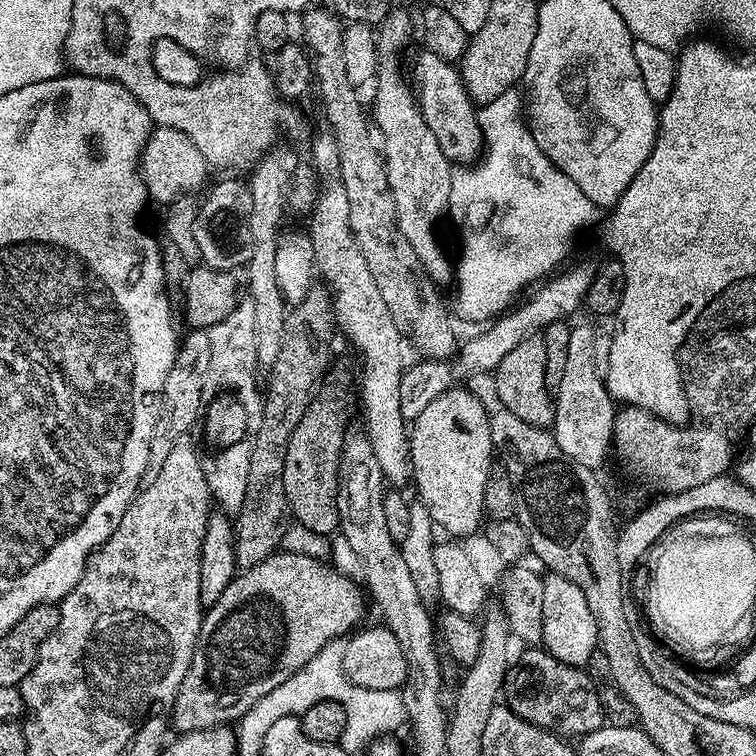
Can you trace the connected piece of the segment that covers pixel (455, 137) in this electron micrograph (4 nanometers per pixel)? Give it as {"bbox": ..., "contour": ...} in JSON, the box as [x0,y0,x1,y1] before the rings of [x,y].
{"bbox":[414,50,484,166],"contour":[[[427,50],[421,51],[416,60],[416,84],[414,95],[422,110],[422,118],[430,130],[434,130],[434,138],[438,138],[438,146],[442,146],[442,154],[453,165],[468,166],[479,161],[484,151],[484,135],[478,126],[477,105],[473,104],[464,89],[455,63],[438,58],[438,54]]]}

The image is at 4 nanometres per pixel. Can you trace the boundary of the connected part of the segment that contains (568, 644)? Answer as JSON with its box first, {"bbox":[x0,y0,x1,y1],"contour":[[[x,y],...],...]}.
{"bbox":[542,574,598,668],"contour":[[[555,574],[543,577],[542,586],[542,647],[558,662],[566,662],[575,668],[584,668],[588,659],[598,651],[596,639],[598,626],[594,626],[594,614],[590,614],[590,605],[586,603],[586,594],[570,582]]]}

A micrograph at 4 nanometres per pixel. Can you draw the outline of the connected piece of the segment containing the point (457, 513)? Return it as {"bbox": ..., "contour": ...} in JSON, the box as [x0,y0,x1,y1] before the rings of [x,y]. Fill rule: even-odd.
{"bbox":[408,386,494,538],"contour":[[[455,386],[434,399],[430,406],[423,410],[410,424],[408,437],[409,454],[411,456],[411,479],[416,480],[416,492],[420,495],[419,503],[424,506],[437,529],[445,528],[452,538],[472,536],[481,531],[486,520],[484,495],[486,482],[493,475],[494,449],[490,438],[490,422],[486,418],[486,410],[478,398],[469,392],[467,387]]]}

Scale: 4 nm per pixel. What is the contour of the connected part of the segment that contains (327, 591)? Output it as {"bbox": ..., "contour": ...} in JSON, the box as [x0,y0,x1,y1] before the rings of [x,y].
{"bbox":[171,550,366,734],"contour":[[[277,550],[271,556],[266,557],[264,561],[258,562],[257,565],[243,569],[232,579],[230,586],[226,586],[226,590],[222,590],[222,598],[218,598],[218,602],[214,602],[214,606],[203,613],[200,622],[200,633],[196,635],[194,654],[190,658],[190,666],[186,670],[186,678],[182,678],[182,686],[178,686],[178,694],[172,707],[171,727],[175,731],[177,728],[177,733],[183,734],[194,730],[202,730],[203,728],[228,726],[233,722],[239,721],[260,698],[265,698],[266,694],[270,693],[270,690],[280,686],[282,682],[286,681],[286,678],[290,678],[296,671],[302,670],[323,647],[333,643],[337,638],[347,637],[361,623],[359,620],[364,616],[364,600],[366,604],[366,592],[359,583],[340,575],[331,563],[315,556],[307,556],[301,552]]]}

